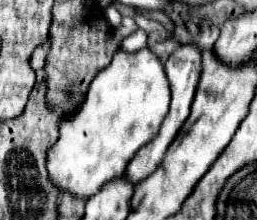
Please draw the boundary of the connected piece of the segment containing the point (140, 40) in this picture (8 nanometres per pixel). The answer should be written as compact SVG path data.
M138 29L127 39L123 39L120 49L127 52L133 52L145 47L147 45L147 33L145 31Z

